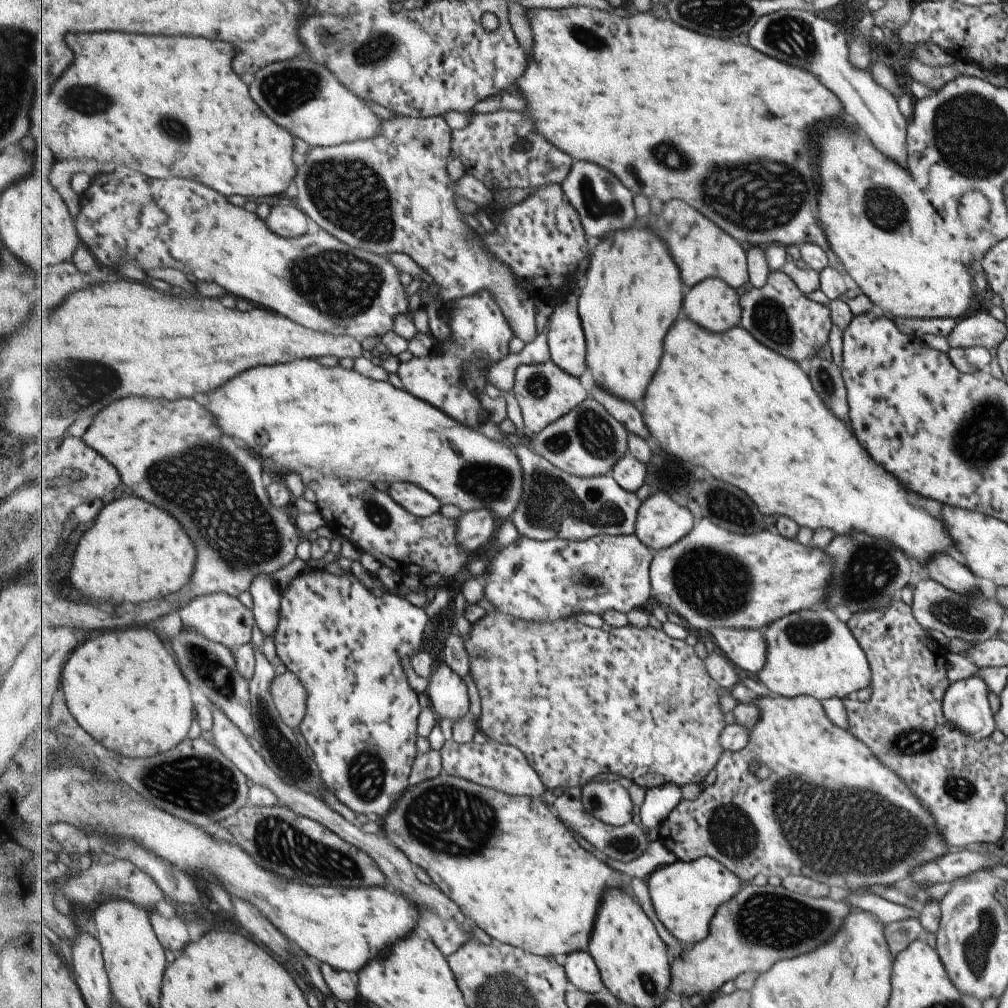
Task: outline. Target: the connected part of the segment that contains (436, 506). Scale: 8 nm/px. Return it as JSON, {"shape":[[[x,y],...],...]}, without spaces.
{"shape":[[[394,483],[389,494],[399,505],[417,517],[435,515],[442,507],[442,503],[435,496],[412,483]]]}

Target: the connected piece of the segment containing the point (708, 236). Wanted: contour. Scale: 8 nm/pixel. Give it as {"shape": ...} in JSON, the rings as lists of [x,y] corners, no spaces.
{"shape":[[[671,200],[663,206],[663,212],[651,218],[651,228],[663,242],[669,244],[671,256],[679,264],[688,289],[697,287],[708,279],[723,280],[733,289],[750,282],[748,254],[733,236],[686,201]]]}

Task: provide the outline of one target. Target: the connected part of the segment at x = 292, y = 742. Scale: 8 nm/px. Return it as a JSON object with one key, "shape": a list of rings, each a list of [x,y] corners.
{"shape":[[[256,648],[256,672],[250,680],[250,696],[252,699],[252,711],[255,712],[256,735],[261,749],[260,754],[263,756],[265,763],[280,777],[286,784],[299,788],[305,793],[312,793],[317,799],[323,799],[326,792],[326,786],[322,782],[322,777],[309,749],[303,748],[299,744],[299,738],[295,730],[290,728],[282,720],[279,710],[275,705],[271,686],[273,685],[275,675],[275,665],[271,664],[260,648]]]}

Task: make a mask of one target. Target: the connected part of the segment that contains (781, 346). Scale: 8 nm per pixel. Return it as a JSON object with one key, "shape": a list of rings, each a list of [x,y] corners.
{"shape":[[[784,271],[771,272],[767,285],[763,288],[753,287],[741,297],[741,304],[741,327],[751,332],[763,345],[799,363],[807,362],[821,351],[827,340],[827,332],[831,330],[829,306],[805,298],[793,278]]]}

